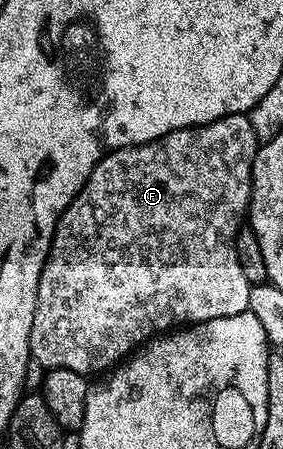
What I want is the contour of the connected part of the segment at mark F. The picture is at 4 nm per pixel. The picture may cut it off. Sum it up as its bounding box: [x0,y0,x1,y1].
[29,114,259,377]

